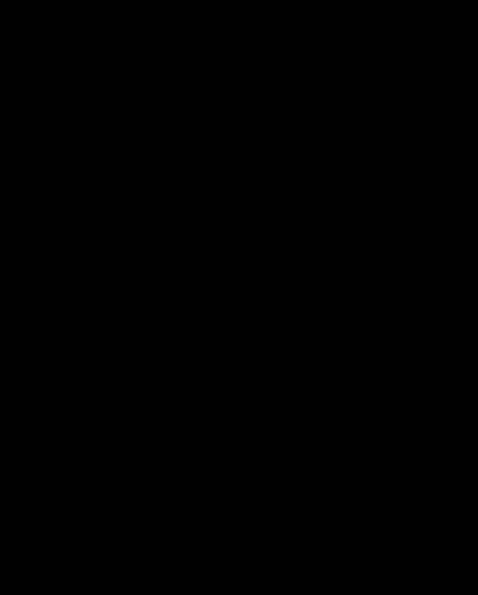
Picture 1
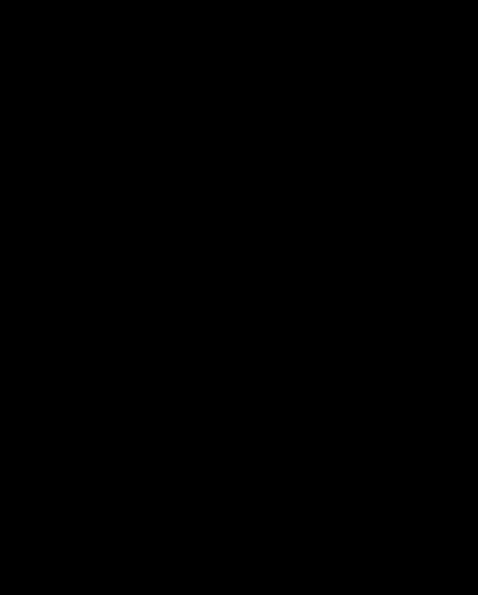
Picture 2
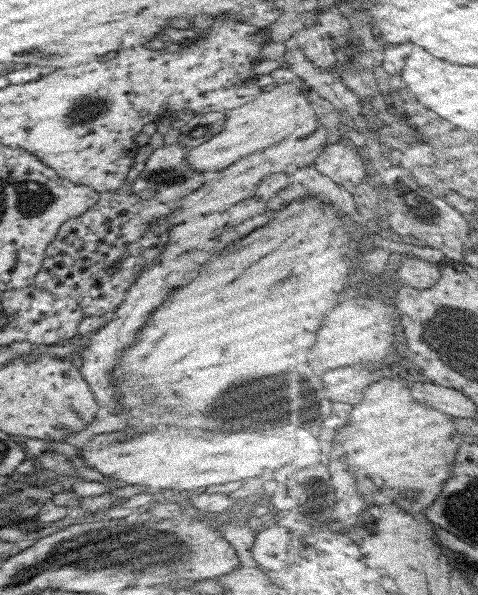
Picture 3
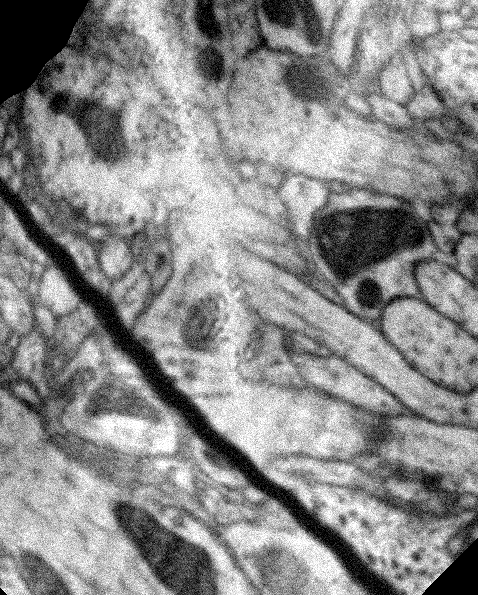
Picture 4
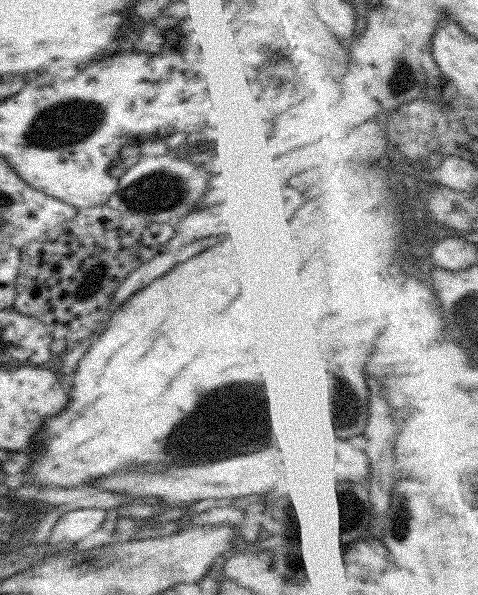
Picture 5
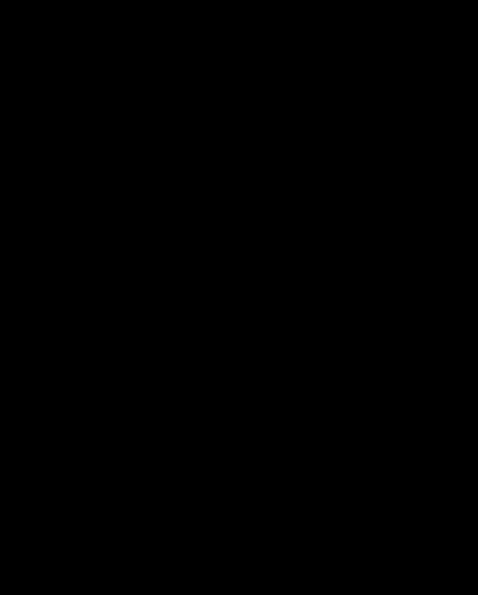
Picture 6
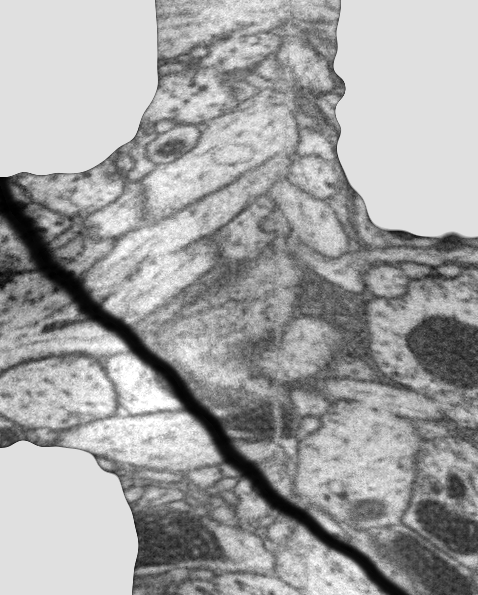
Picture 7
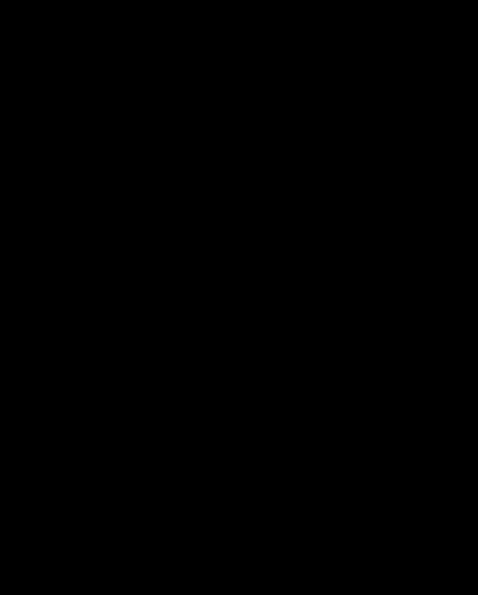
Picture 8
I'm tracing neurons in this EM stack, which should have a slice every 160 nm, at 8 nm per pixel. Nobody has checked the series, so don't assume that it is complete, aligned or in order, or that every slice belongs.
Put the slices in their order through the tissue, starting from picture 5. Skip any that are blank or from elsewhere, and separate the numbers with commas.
5, 3, 7, 4

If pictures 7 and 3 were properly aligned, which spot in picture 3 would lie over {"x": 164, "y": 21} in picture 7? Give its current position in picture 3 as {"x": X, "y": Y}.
{"x": 177, "y": 10}

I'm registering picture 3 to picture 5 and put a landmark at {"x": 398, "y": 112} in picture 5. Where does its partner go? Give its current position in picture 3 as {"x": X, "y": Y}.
{"x": 379, "y": 130}

